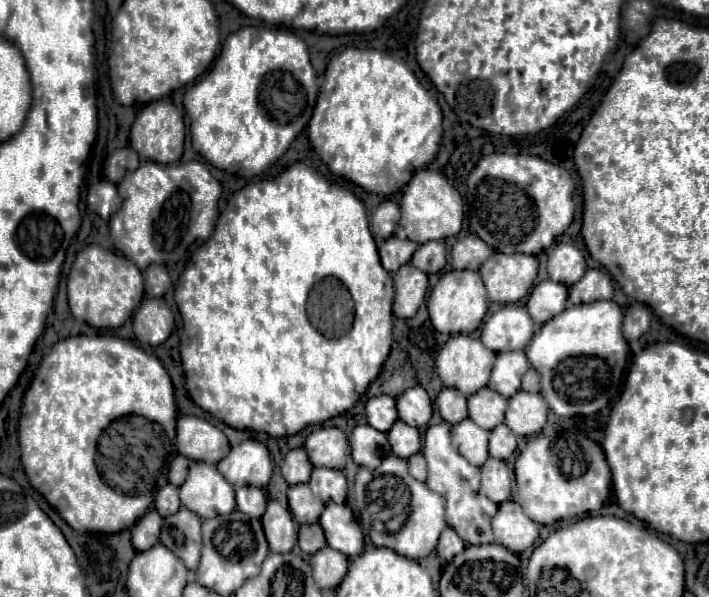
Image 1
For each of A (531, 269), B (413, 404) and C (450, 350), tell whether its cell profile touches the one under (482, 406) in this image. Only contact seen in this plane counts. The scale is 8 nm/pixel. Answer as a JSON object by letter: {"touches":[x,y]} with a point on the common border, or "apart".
{"A":"apart","B":"apart","C":{"touches":[477,391]}}

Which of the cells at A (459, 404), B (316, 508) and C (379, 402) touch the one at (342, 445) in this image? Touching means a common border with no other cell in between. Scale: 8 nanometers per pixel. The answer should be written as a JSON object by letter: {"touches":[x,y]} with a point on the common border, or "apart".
{"A":"apart","B":"apart","C":"apart"}

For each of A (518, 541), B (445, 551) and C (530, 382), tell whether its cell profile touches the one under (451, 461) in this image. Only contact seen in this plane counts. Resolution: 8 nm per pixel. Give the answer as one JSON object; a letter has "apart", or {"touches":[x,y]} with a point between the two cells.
{"A":{"touches":[492,518]},"B":{"touches":[457,534]},"C":"apart"}

